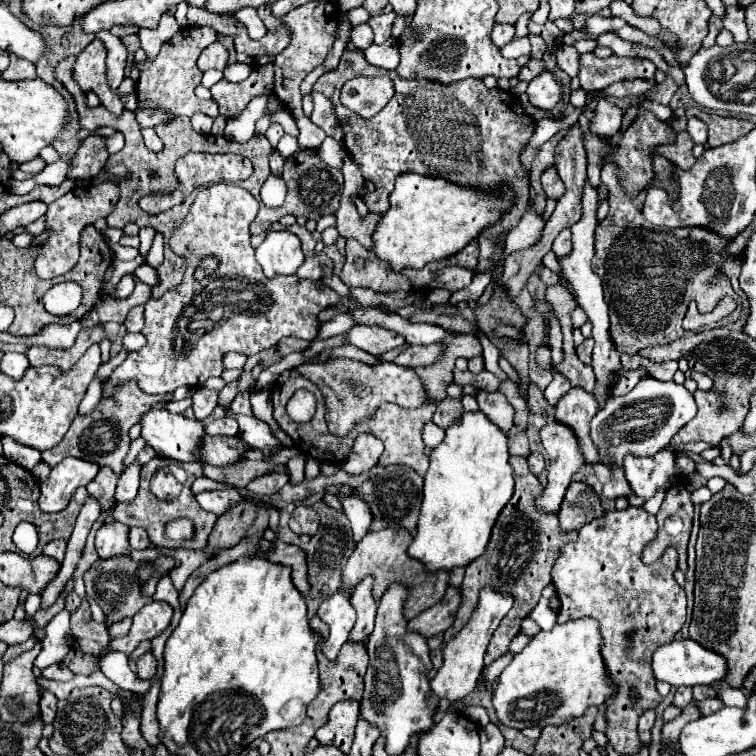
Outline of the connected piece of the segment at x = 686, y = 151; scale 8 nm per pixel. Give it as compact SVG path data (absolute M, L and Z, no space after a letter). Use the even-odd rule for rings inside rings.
M685 130L677 132L675 140L677 142L673 142L672 145L659 146L657 152L672 163L677 164L681 169L688 170L695 164L696 160L692 152L693 140Z

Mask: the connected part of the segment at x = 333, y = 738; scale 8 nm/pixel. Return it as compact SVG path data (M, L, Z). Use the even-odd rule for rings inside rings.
M341 700L331 708L329 722L315 732L315 738L319 740L319 744L337 744L343 752L349 754L357 720L359 720L359 702Z

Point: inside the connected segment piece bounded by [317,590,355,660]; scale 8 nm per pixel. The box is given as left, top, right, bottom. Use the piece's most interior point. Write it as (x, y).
(337, 611)

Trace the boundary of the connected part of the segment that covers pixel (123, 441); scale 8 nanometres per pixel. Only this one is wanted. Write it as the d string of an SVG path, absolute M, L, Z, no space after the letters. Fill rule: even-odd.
M135 382L123 384L121 392L117 392L111 400L101 400L99 406L95 408L93 414L89 416L77 416L77 420L73 420L69 432L63 436L63 440L51 448L49 452L41 454L41 460L45 460L47 464L55 466L57 462L61 462L65 456L79 456L79 458L89 458L91 462L99 464L99 466L111 466L115 470L115 474L123 472L123 462L125 456L129 452L131 440L129 440L129 428L133 424L139 422L139 416L147 410L151 410L153 404L159 402L167 402L171 400L169 396L157 396L157 394L147 394L143 392Z

